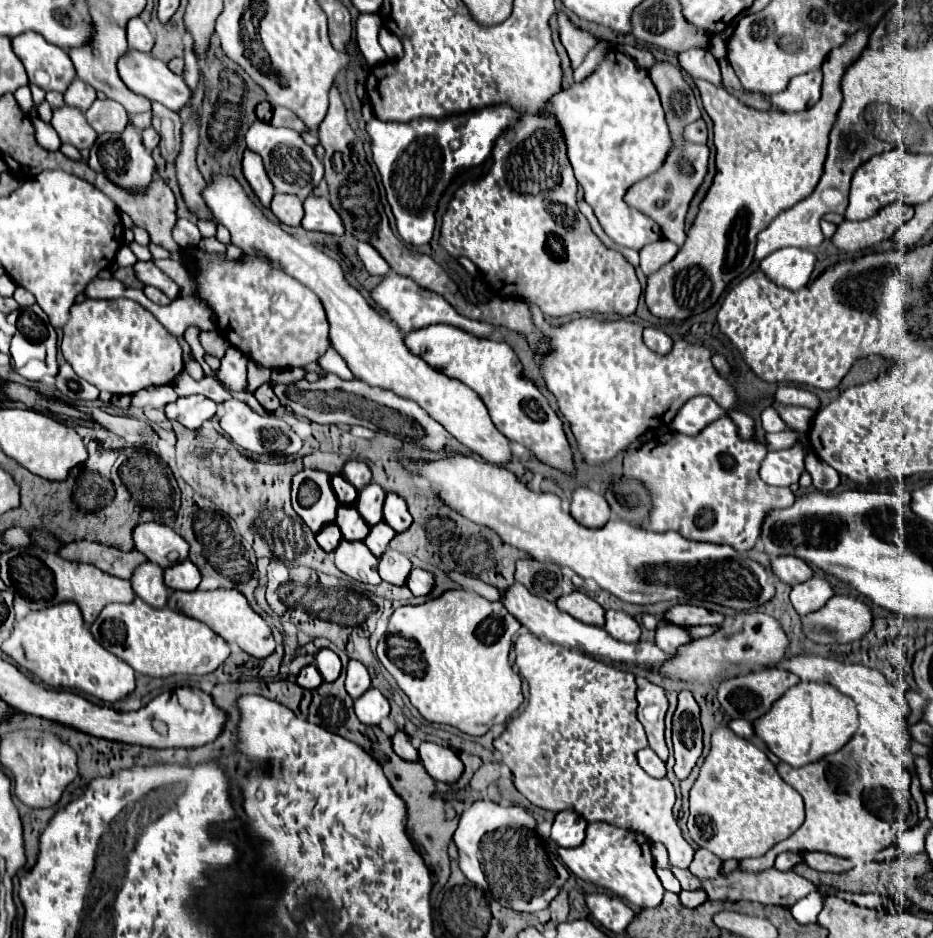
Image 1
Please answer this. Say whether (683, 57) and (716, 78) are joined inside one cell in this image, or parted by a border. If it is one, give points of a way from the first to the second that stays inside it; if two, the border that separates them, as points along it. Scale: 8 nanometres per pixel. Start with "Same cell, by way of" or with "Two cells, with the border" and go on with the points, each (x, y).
Same cell, by way of (700, 69)

